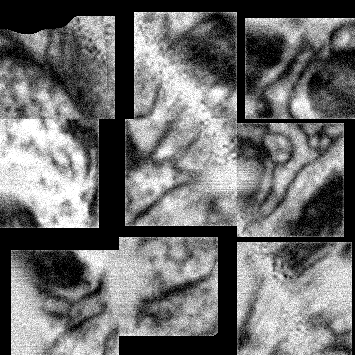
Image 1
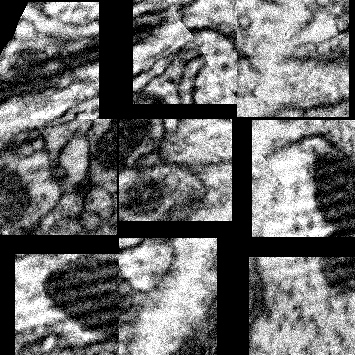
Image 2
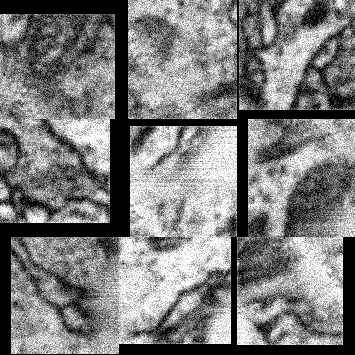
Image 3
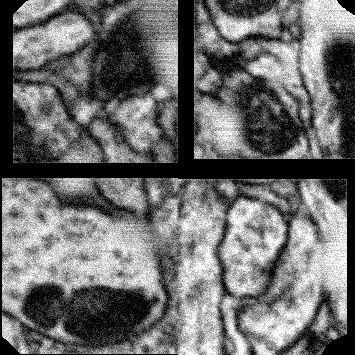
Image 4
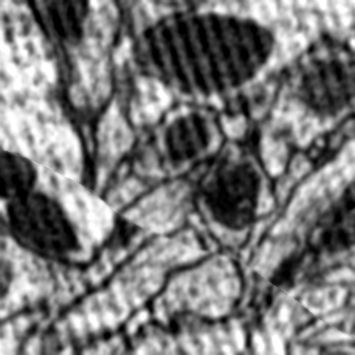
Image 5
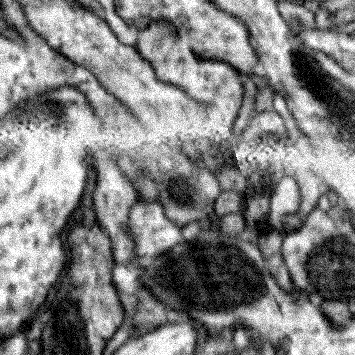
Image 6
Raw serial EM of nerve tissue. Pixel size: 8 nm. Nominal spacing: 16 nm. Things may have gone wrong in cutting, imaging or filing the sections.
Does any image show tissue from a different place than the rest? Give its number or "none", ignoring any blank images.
3

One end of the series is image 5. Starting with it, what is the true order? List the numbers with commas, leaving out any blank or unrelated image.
5, 2, 6, 4, 1

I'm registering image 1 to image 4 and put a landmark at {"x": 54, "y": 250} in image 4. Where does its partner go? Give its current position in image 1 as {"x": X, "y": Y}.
{"x": 26, "y": 153}

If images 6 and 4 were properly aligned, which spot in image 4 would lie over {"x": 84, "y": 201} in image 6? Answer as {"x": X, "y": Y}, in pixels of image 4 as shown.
{"x": 101, "y": 207}

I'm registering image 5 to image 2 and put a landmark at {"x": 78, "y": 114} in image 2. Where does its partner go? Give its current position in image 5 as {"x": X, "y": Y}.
{"x": 275, "y": 206}

